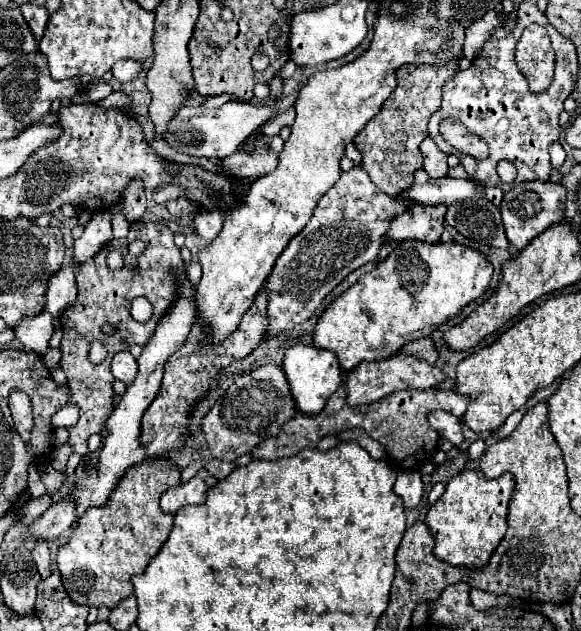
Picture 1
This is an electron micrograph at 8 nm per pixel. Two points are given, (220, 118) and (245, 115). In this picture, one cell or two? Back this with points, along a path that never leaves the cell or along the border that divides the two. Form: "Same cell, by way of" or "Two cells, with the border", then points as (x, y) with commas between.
Same cell, by way of (233, 119)

